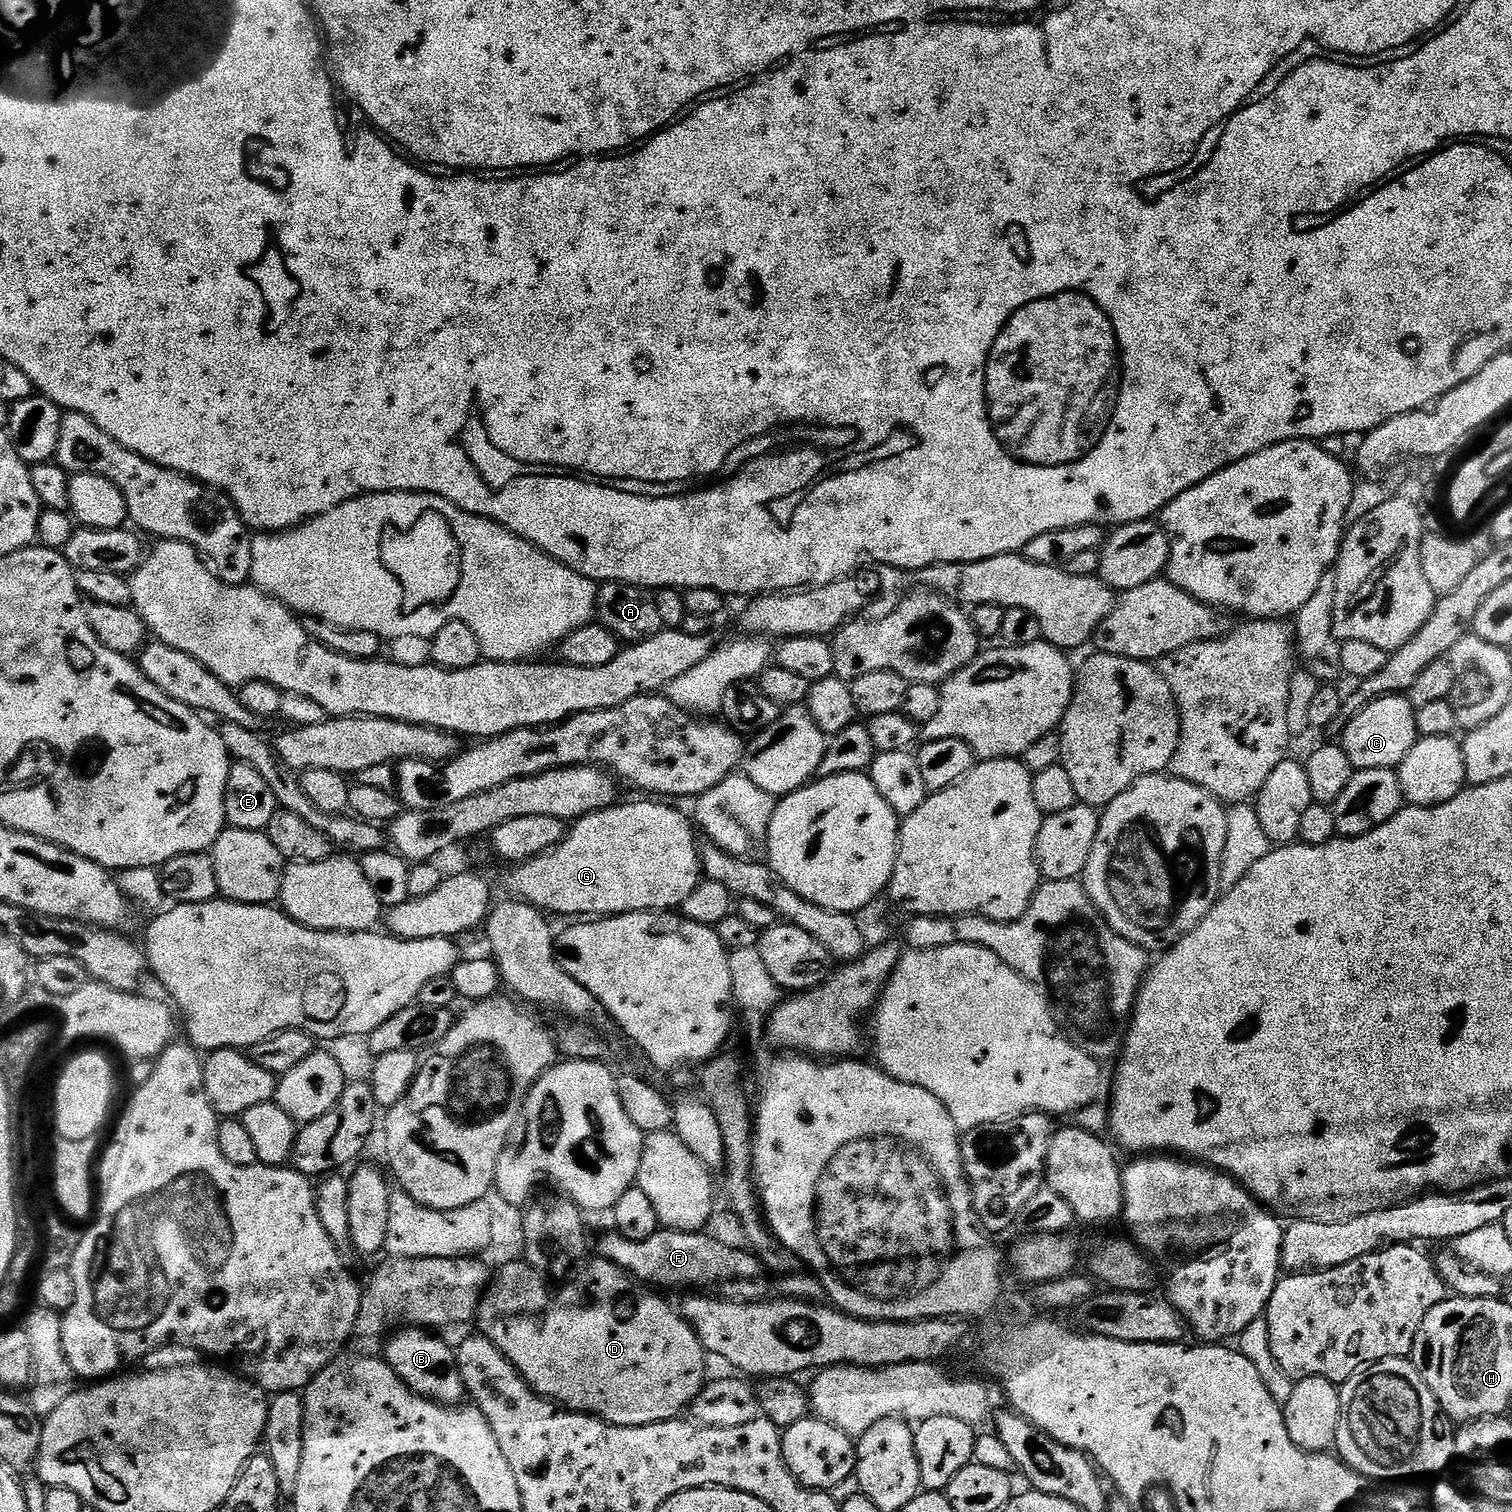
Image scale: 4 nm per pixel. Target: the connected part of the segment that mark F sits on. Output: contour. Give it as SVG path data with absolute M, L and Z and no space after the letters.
M661 1227L659 1232L650 1234L650 1238L634 1242L621 1232L609 1230L600 1240L599 1255L624 1269L633 1280L660 1290L707 1290L730 1300L745 1302L765 1299L769 1295L770 1276L759 1258L743 1247L731 1248L708 1235L704 1232L679 1232Z

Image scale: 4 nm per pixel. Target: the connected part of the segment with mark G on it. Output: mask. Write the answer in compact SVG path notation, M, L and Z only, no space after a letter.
M640 798L637 804L617 802L601 812L579 817L562 842L539 856L517 863L511 869L512 877L508 880L512 887L511 895L533 904L545 914L557 912L560 916L572 916L568 918L603 918L621 916L627 912L659 914L665 910L679 909L702 879L701 845L696 844L697 829L693 821L689 817L688 821L678 809L668 804L671 803Z

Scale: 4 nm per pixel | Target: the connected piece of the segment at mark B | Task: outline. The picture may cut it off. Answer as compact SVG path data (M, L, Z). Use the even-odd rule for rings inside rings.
M404 1326L401 1332L393 1331L383 1345L382 1356L398 1374L398 1378L412 1392L435 1400L437 1404L456 1406L465 1399L462 1374L458 1370L455 1348L447 1345L443 1338L425 1327Z

